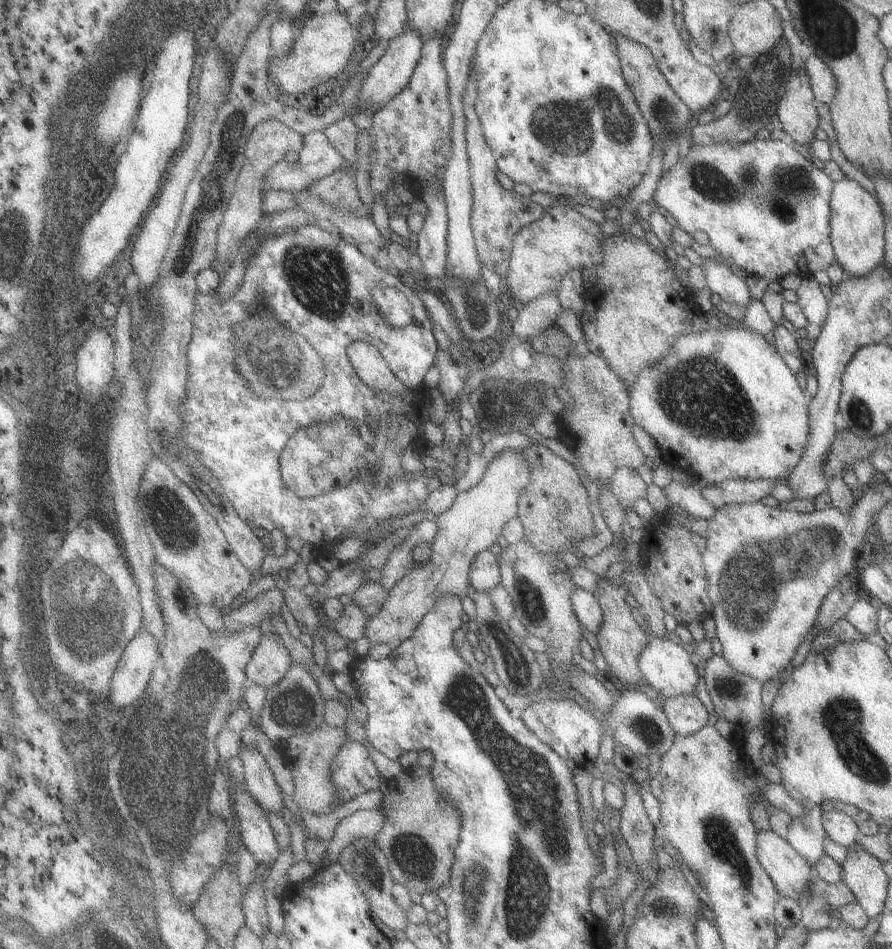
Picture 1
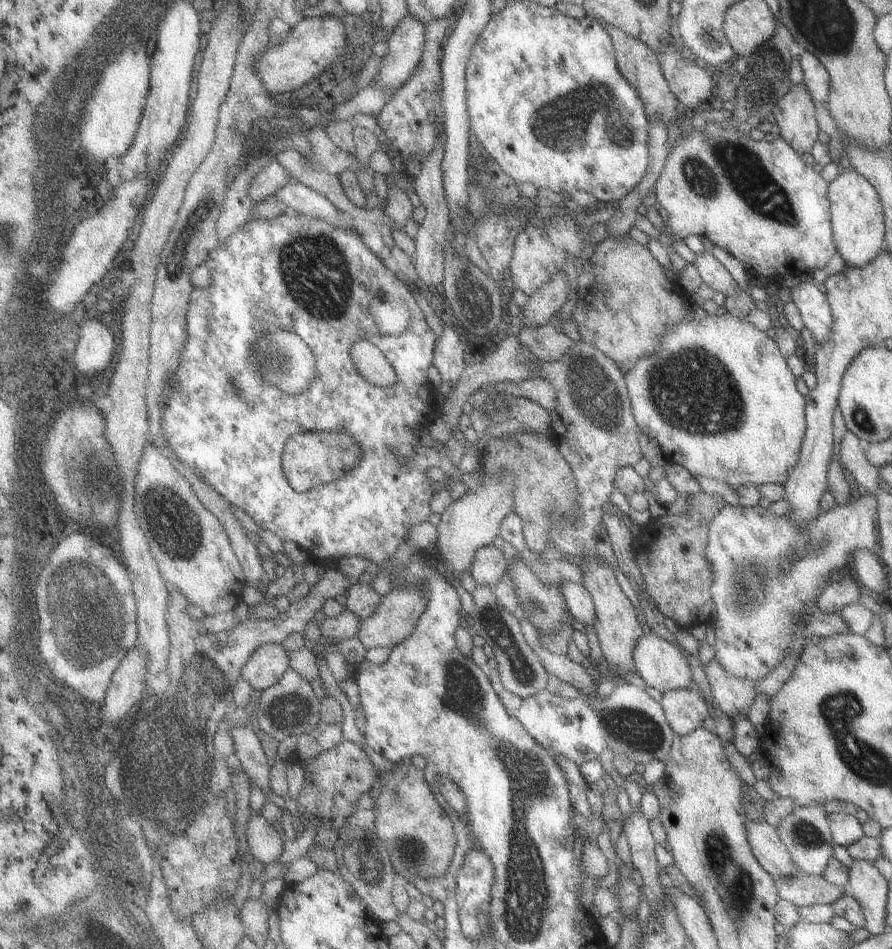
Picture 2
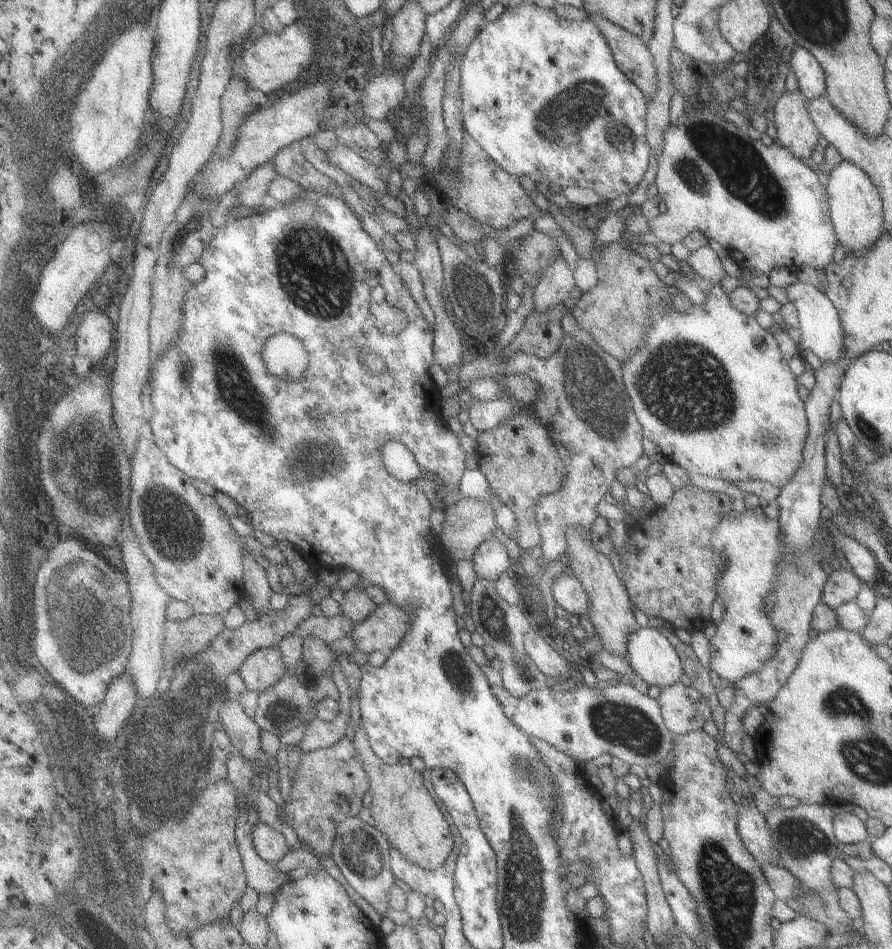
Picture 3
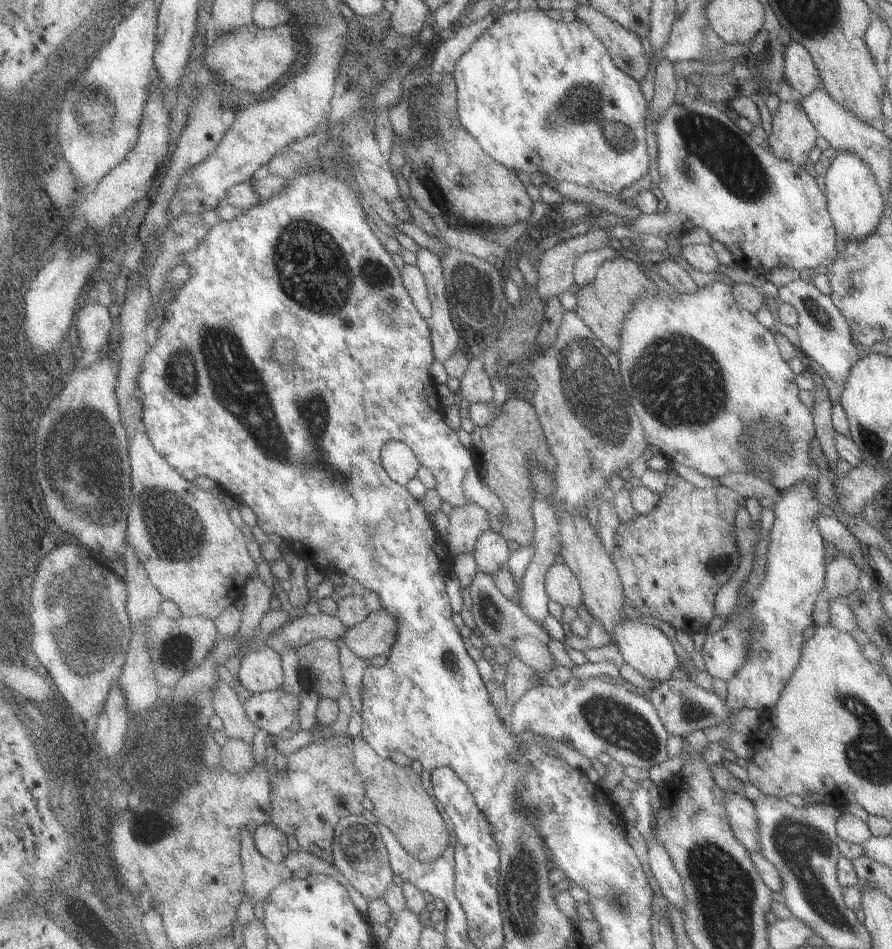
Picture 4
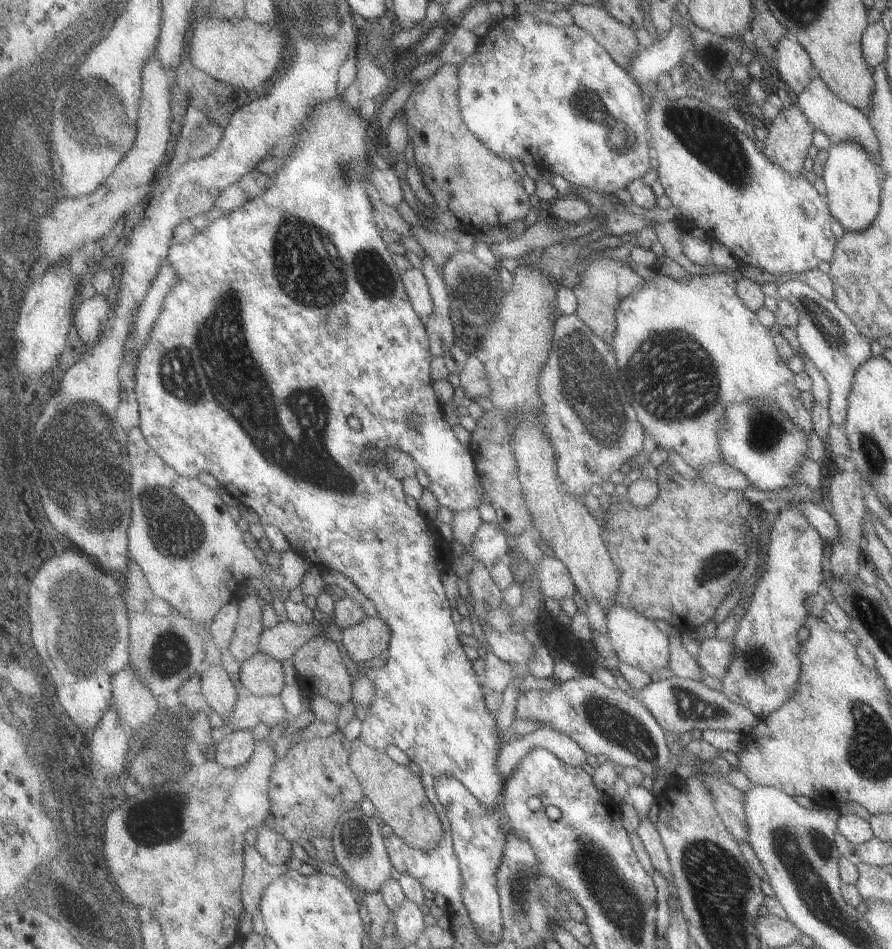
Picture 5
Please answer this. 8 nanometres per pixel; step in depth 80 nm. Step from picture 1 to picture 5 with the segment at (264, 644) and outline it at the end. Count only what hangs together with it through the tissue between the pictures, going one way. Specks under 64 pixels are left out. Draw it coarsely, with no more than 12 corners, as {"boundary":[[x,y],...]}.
{"boundary":[[261,650],[238,676],[251,695],[279,695],[283,664]]}

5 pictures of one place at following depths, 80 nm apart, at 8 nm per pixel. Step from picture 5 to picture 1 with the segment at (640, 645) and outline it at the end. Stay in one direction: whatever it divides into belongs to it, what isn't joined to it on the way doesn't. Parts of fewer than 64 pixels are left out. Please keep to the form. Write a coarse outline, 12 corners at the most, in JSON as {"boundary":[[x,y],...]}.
{"boundary":[[653,635],[640,654],[648,684],[665,698],[701,682],[691,654]]}

